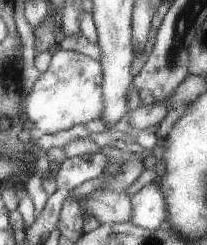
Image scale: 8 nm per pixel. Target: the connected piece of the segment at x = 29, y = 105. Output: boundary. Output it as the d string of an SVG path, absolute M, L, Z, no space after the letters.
M57 49L51 54L47 69L40 73L41 75L31 85L30 91L24 95L25 117L37 134L57 132L78 123L85 124L99 118L104 107L103 68L100 66L100 61L93 60L89 56L84 56L73 50Z

